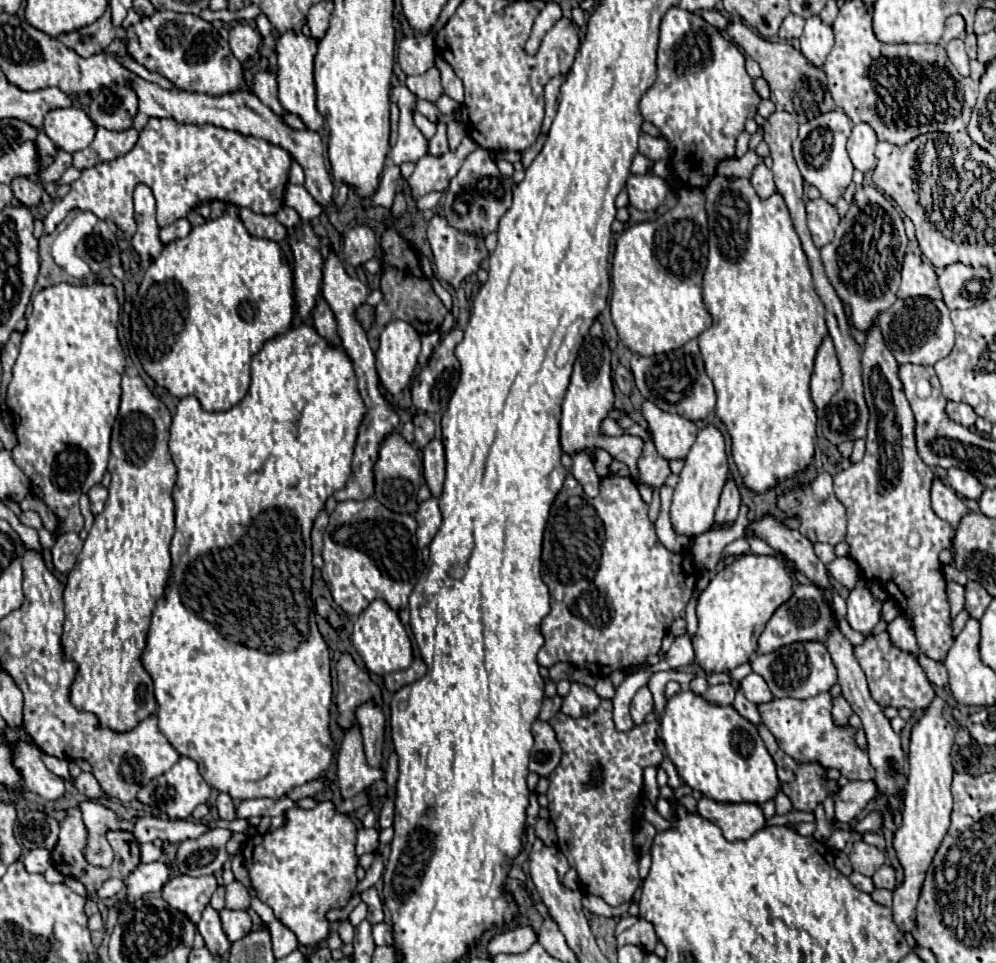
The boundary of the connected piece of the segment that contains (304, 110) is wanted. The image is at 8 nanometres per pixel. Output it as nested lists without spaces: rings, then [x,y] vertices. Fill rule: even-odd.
[[[287,31],[285,35],[279,37],[277,43],[277,61],[279,61],[279,71],[277,71],[277,85],[279,85],[279,101],[285,111],[301,117],[305,127],[309,131],[321,131],[325,125],[323,115],[315,107],[315,83],[313,83],[313,57],[317,53],[317,43],[313,43],[305,35],[297,35],[293,31]]]

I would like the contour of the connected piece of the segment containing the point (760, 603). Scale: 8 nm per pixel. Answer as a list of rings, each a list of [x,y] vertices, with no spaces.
[[[743,555],[711,579],[697,601],[699,627],[693,635],[695,663],[707,675],[721,671],[729,673],[749,661],[753,647],[757,647],[757,635],[761,635],[773,611],[791,595],[791,569],[795,569],[793,563],[783,555]]]

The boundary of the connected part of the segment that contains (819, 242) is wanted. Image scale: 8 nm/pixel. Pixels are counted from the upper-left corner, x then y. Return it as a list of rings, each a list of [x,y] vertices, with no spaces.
[[[825,199],[807,201],[807,225],[813,235],[815,247],[823,247],[833,241],[835,229],[839,225],[839,215],[835,207],[829,207]]]

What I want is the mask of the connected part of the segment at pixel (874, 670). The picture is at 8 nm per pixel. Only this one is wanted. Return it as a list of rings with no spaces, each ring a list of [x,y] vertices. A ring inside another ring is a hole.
[[[883,631],[881,635],[871,635],[867,637],[867,641],[859,647],[855,647],[855,657],[861,665],[861,669],[867,675],[867,685],[871,691],[871,697],[881,705],[881,707],[907,707],[907,709],[925,709],[933,697],[935,691],[925,675],[925,671],[921,669],[921,665],[917,663],[917,659],[911,653],[905,653],[901,649],[897,649],[889,635]]]

